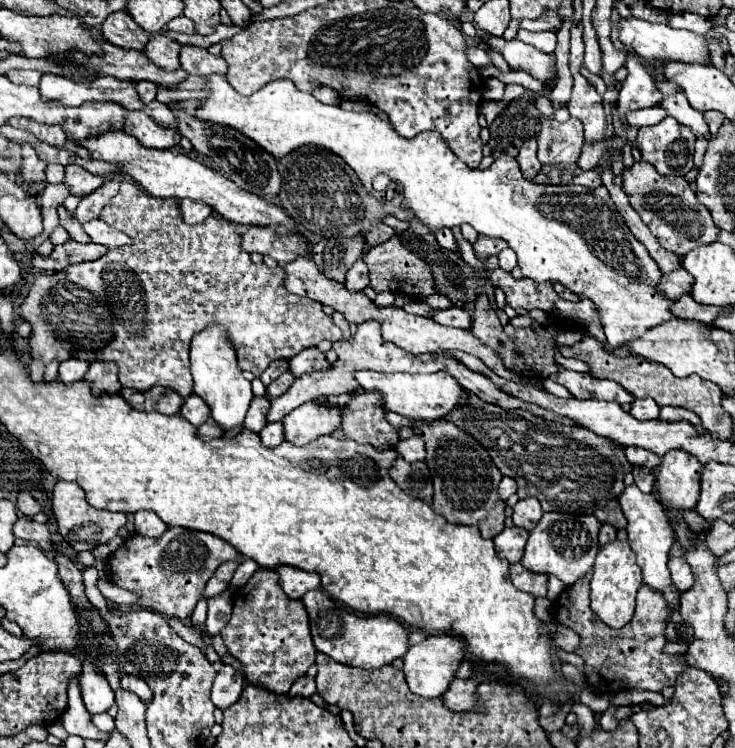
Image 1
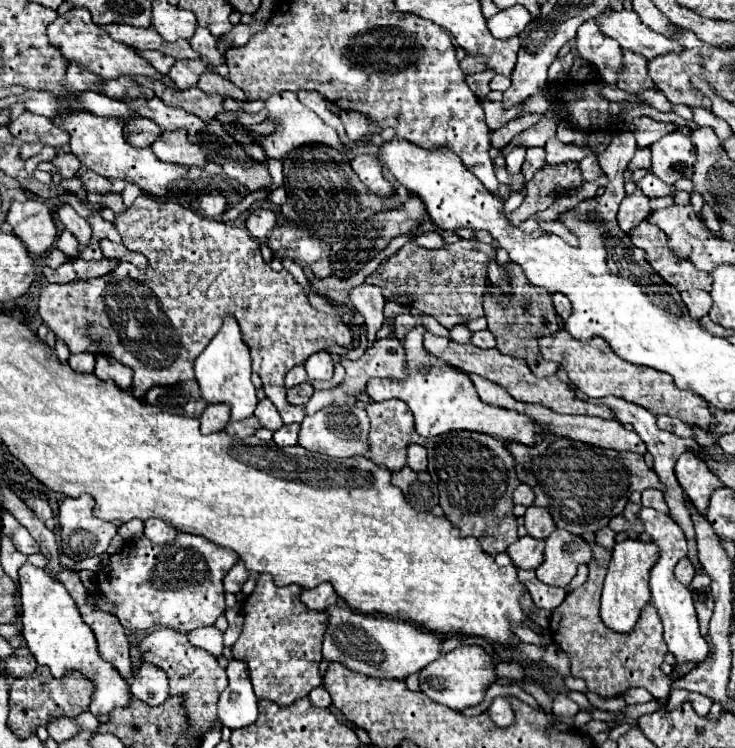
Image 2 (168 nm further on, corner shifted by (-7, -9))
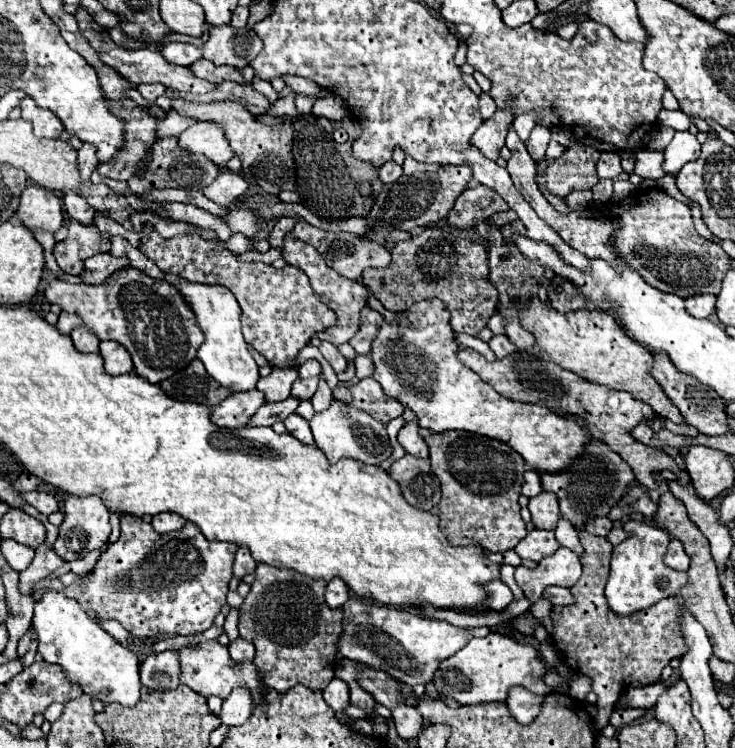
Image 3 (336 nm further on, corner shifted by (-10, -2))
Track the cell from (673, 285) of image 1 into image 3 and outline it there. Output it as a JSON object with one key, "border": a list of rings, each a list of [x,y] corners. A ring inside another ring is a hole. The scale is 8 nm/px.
{"border":[[[695,295],[695,297],[687,297],[685,299],[685,307],[693,317],[709,317],[715,309],[715,295]]]}

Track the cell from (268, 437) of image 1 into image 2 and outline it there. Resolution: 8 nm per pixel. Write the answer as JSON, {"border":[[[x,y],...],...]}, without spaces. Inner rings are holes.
{"border":[[[284,424],[274,432],[274,442],[280,446],[294,446],[298,442],[298,428],[300,424]]]}

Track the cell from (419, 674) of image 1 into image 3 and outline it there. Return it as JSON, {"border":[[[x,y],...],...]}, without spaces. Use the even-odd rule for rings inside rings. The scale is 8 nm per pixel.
{"border":[[[489,633],[483,639],[471,639],[455,655],[441,661],[439,669],[435,671],[433,685],[441,695],[453,697],[461,705],[477,705],[477,703],[505,701],[507,691],[515,685],[521,685],[537,695],[547,695],[551,689],[541,679],[545,671],[547,665],[543,663],[539,651],[533,645],[519,643],[499,633]]]}

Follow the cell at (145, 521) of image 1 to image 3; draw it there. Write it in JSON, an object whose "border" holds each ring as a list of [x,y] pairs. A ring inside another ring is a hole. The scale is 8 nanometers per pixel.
{"border":[[[159,513],[153,517],[153,529],[157,533],[171,533],[171,531],[177,531],[185,525],[185,519],[177,513]]]}

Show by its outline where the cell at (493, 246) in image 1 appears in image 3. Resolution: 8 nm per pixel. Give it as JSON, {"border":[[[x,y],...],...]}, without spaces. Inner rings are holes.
{"border":[[[443,221],[409,241],[395,243],[391,265],[387,269],[365,269],[361,281],[389,311],[399,311],[403,305],[407,307],[421,299],[439,297],[451,313],[453,331],[469,335],[477,335],[487,325],[497,305],[497,289],[489,283],[487,249],[471,239],[451,235]]]}

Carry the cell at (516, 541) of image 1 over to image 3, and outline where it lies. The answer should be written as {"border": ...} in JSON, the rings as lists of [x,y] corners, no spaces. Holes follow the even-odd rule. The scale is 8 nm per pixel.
{"border":[[[533,529],[529,531],[515,547],[515,553],[521,559],[531,559],[531,561],[541,561],[543,557],[553,555],[559,549],[559,543],[553,535],[553,531],[543,531],[543,529]]]}

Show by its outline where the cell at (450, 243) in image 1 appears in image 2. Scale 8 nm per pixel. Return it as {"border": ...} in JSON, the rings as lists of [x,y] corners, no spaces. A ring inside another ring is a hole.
{"border":[[[440,230],[438,232],[424,232],[424,234],[416,234],[412,238],[412,242],[416,242],[418,246],[424,246],[424,248],[440,248],[444,246],[444,240],[440,236]]]}

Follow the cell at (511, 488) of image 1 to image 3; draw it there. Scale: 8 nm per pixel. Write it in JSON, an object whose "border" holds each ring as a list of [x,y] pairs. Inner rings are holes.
{"border":[[[533,469],[525,471],[525,483],[523,483],[521,493],[525,497],[535,497],[535,495],[541,493],[541,481],[539,481],[539,473],[537,471],[533,471]]]}

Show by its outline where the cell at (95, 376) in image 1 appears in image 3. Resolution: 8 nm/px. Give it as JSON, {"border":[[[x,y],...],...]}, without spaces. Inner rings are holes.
{"border":[[[101,341],[101,357],[105,359],[105,373],[123,375],[133,371],[133,361],[127,349],[115,341]]]}

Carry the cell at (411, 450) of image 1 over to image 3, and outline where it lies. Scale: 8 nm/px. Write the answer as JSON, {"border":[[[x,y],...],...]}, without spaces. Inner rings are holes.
{"border":[[[411,421],[411,423],[407,423],[405,427],[401,427],[397,439],[399,439],[399,443],[405,447],[405,451],[407,451],[409,455],[415,455],[415,457],[421,457],[421,459],[427,459],[427,457],[429,457],[427,443],[425,443],[423,437],[419,435],[419,425],[417,425],[417,421]]]}

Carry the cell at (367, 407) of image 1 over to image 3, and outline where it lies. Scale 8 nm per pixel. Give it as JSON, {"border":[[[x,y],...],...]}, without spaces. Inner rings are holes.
{"border":[[[419,431],[429,445],[431,471],[441,481],[441,529],[453,545],[479,543],[487,551],[513,549],[525,535],[525,523],[519,515],[519,495],[523,485],[523,457],[509,445],[465,431],[431,433]]]}

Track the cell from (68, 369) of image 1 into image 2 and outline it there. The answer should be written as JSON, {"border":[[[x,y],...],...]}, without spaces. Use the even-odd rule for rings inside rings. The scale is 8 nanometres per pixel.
{"border":[[[70,354],[68,364],[76,372],[94,372],[94,356],[92,354]]]}

